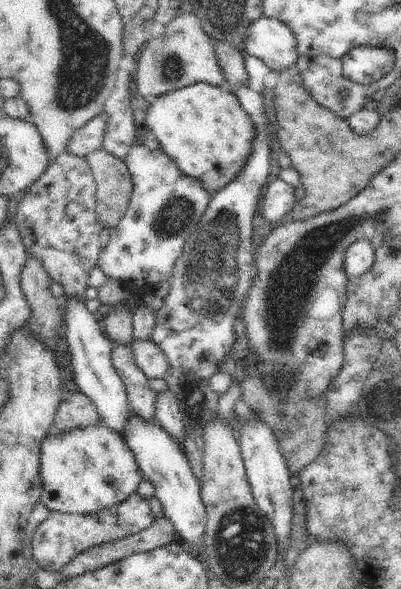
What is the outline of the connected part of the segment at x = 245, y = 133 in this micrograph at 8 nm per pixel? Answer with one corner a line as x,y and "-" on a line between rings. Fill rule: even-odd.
201,82
164,94
151,102
146,124
186,176
202,180
213,197
238,180
246,170
246,164
250,164
250,156
254,156
258,128
230,87

